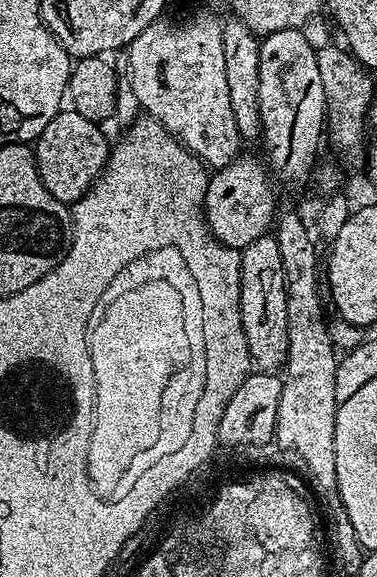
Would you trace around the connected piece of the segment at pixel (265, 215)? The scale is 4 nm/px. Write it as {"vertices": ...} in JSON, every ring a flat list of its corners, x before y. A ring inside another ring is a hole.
{"vertices":[[245,156,238,157,230,166,220,167,209,180,205,197,205,220,209,223,209,231,232,250,242,251,257,238,266,237,274,225,275,213,273,214,273,190,269,187,269,178,265,175,264,168,252,166]]}

